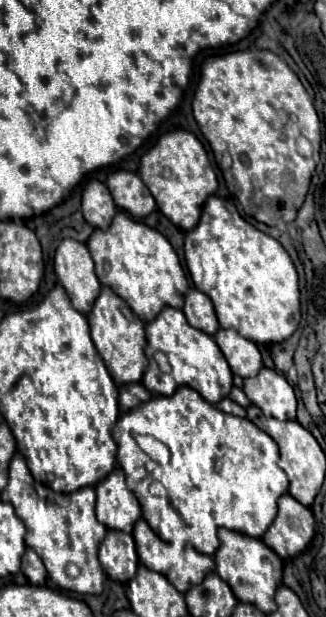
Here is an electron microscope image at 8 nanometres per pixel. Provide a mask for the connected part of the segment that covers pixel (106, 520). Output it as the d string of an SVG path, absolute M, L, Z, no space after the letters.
M115 468L97 486L97 520L111 530L131 532L137 518L141 518L141 506L135 494L125 484L125 472Z

